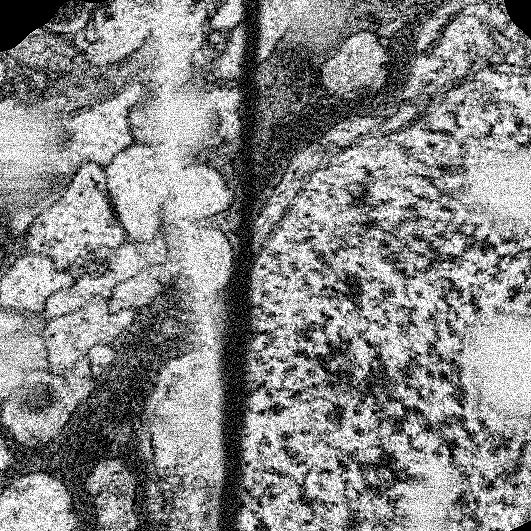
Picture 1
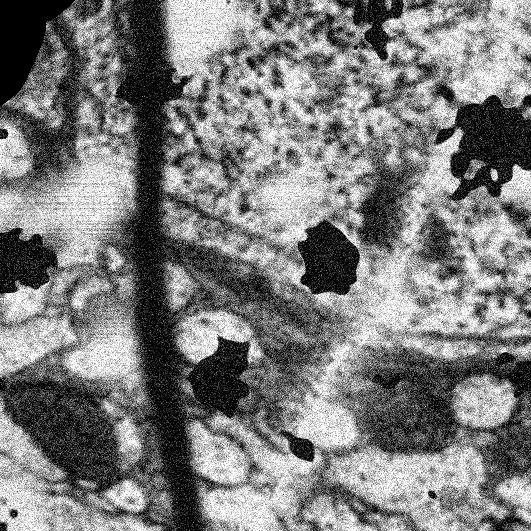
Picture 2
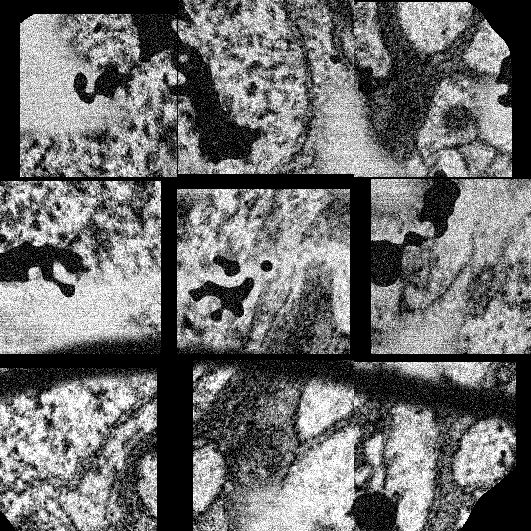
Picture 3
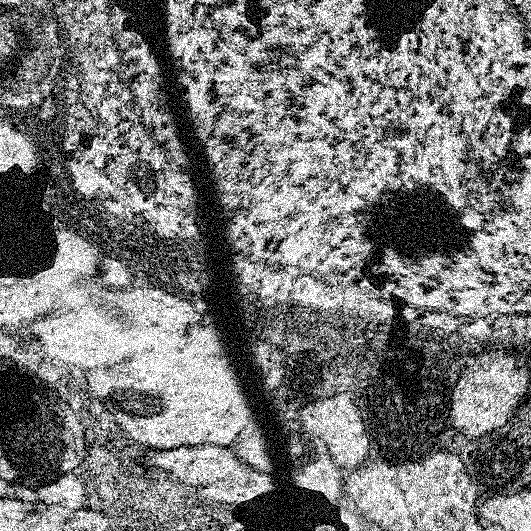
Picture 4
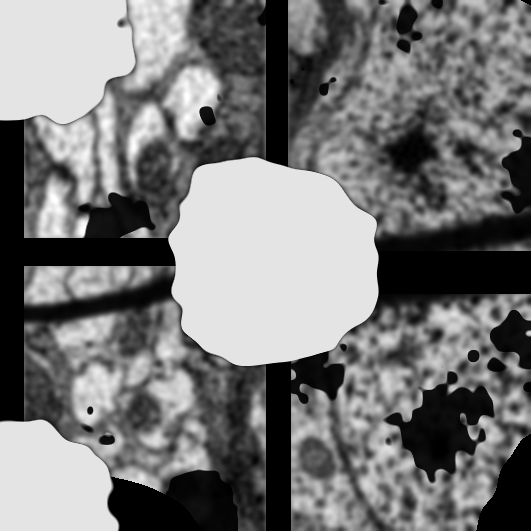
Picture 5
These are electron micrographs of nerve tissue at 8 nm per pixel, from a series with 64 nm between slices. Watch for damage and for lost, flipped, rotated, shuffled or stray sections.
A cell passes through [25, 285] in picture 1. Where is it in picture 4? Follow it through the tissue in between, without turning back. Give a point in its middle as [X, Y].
[86, 343]

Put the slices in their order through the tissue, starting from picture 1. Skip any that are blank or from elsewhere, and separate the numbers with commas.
1, 3, 5, 2, 4

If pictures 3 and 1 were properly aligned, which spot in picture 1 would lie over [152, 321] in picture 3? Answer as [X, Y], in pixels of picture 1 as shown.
[359, 269]

